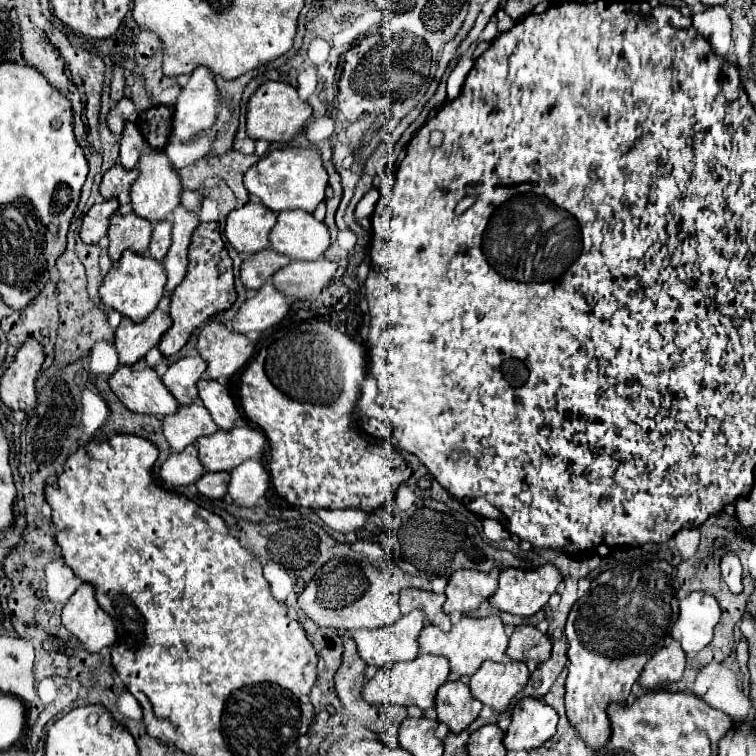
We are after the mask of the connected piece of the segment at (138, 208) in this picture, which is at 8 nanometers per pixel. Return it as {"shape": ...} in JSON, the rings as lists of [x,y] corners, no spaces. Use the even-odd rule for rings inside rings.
{"shape":[[[150,150],[150,152],[142,154],[140,162],[138,162],[138,172],[140,172],[140,176],[136,178],[136,182],[132,184],[132,190],[130,190],[132,210],[140,218],[146,218],[152,224],[166,220],[172,214],[172,210],[180,204],[182,186],[180,186],[178,172],[172,168],[172,164],[168,162],[168,156],[162,150]]]}

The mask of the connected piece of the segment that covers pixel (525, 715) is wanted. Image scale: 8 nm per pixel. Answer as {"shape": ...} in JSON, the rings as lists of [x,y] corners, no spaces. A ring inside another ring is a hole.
{"shape":[[[522,698],[512,712],[510,728],[504,734],[506,750],[534,750],[556,734],[558,714],[544,700]]]}

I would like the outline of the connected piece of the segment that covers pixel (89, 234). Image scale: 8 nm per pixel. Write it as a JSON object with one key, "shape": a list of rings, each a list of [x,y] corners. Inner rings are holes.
{"shape":[[[116,198],[94,204],[82,220],[80,240],[84,244],[98,244],[98,240],[102,236],[106,236],[106,230],[110,226],[110,218],[116,214],[116,210],[118,210],[118,200]]]}

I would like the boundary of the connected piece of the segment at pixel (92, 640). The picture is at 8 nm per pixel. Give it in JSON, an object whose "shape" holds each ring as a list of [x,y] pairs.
{"shape":[[[82,584],[66,602],[62,610],[62,624],[90,654],[96,654],[116,642],[114,620],[98,606],[90,584]]]}

